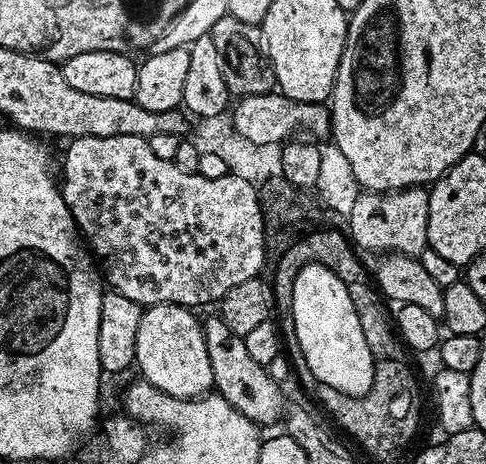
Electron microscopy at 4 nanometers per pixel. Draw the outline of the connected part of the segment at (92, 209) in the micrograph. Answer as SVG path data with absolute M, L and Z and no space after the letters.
M120 135L119 137L79 137L68 141L69 149L65 152L65 181L60 181L61 196L71 210L77 231L81 233L84 243L91 249L104 283L112 291L131 298L131 302L142 306L150 304L213 304L216 305L234 286L261 276L267 253L265 250L265 213L263 200L257 197L258 185L232 174L223 178L203 178L197 172L179 170L172 160L158 158L151 150L148 139Z

